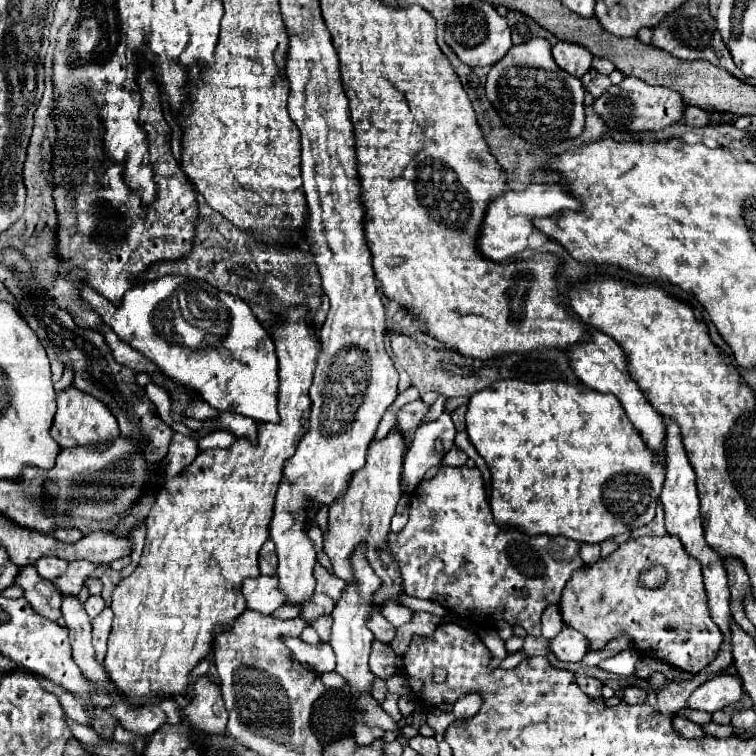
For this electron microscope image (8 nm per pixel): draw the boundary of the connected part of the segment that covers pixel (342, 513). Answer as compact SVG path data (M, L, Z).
M392 428L390 434L382 440L374 440L374 444L370 444L370 452L366 456L364 468L352 474L346 492L342 494L342 498L338 498L330 506L330 514L328 514L328 534L324 540L324 552L328 554L332 562L332 574L342 580L350 580L352 576L350 562L348 562L350 552L358 546L358 542L364 540L368 544L366 558L370 560L370 566L384 582L382 592L378 592L378 598L380 598L378 606L384 600L398 600L396 596L398 592L402 592L402 586L400 586L402 580L398 576L396 564L390 560L388 554L380 554L380 548L386 542L386 536L390 532L390 518L394 516L396 504L402 494L400 478L402 478L402 460L406 450L408 450L406 436L398 428Z

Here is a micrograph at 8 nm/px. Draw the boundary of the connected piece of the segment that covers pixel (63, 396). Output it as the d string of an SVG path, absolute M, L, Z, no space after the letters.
M66 388L58 392L58 412L54 416L50 436L60 444L60 448L96 444L104 440L108 442L114 436L118 436L118 422L114 420L112 412L106 408L106 404L94 400L94 396L80 392L78 388Z

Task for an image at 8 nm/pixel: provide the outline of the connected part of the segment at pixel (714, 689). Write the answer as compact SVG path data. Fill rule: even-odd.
M720 674L698 686L688 698L686 706L694 710L706 710L712 714L730 704L740 702L742 696L744 696L742 680L736 674Z

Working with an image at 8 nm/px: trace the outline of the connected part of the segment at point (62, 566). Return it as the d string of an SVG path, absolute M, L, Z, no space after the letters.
M42 558L42 560L38 560L34 566L36 566L36 570L38 570L38 574L40 574L42 578L54 580L54 578L58 578L60 574L66 572L68 560L62 560L62 558Z

